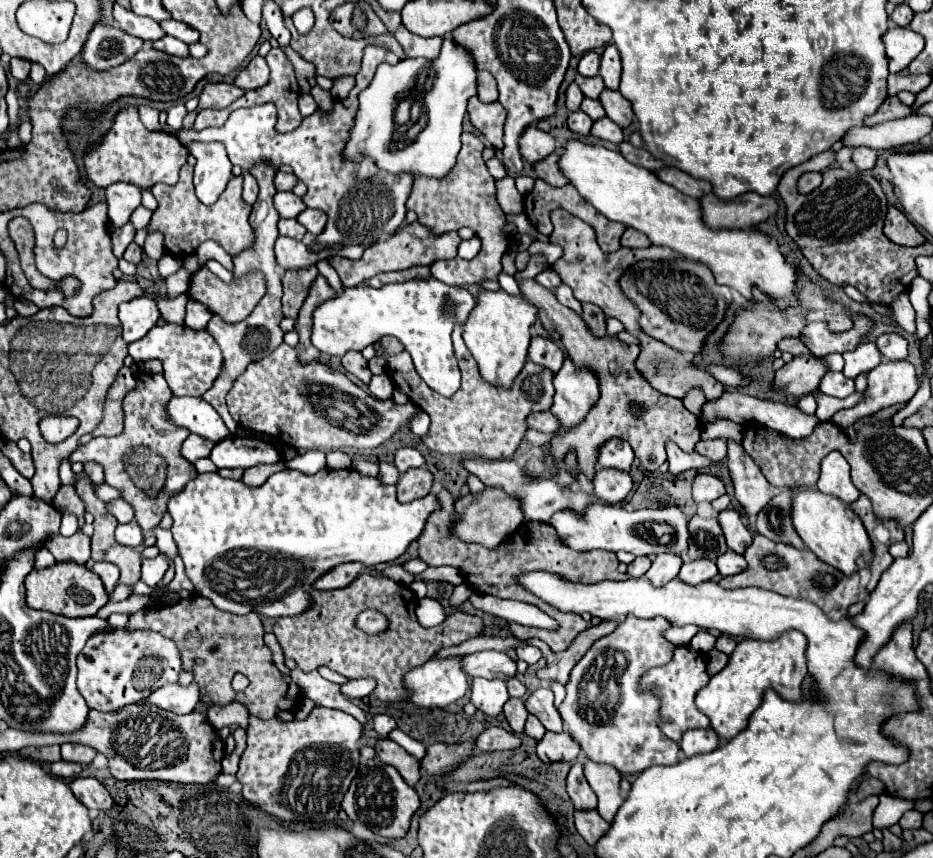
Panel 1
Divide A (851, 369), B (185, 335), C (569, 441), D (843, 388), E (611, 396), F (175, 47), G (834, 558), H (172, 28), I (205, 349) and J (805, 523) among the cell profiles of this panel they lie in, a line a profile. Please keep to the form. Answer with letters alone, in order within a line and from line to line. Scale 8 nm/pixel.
A
B I
C E
D
F
G J
H

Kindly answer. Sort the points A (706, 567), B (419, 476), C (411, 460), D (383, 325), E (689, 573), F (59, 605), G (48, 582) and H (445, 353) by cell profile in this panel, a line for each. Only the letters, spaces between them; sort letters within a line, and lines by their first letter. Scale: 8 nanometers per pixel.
A E
B
C
D H
F G

